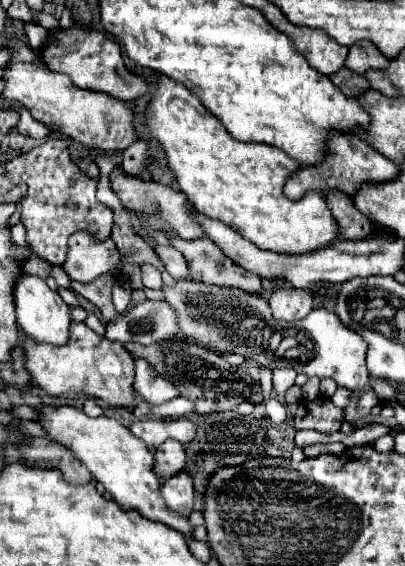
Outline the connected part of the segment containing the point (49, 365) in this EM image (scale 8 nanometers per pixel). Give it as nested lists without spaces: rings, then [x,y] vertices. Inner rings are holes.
[[[72,321],[66,345],[38,343],[20,333],[20,347],[24,349],[24,367],[32,375],[32,381],[50,395],[98,397],[118,407],[128,407],[134,401],[134,357],[120,343],[94,333],[84,323]]]

